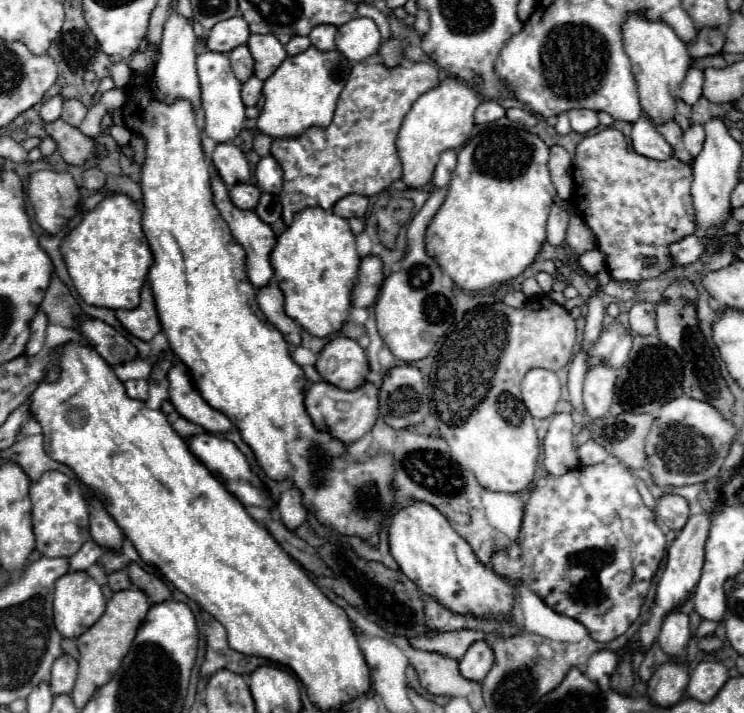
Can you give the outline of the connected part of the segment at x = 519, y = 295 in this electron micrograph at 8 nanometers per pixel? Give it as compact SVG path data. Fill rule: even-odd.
M511 291L506 294L503 302L511 307L520 308L527 301L527 297L520 291Z

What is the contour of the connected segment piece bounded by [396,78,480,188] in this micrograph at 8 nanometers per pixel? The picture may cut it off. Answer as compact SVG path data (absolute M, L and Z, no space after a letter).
M446 78L440 86L422 94L412 104L396 140L396 150L402 162L402 180L408 188L422 188L428 184L440 154L444 150L456 150L468 140L474 128L474 110L478 104L478 92L460 78Z

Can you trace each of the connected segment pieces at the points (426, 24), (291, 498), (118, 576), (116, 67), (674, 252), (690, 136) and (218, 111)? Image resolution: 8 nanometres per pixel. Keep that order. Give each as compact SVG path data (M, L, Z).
M420 10L420 12L416 14L416 22L414 22L414 28L416 28L416 32L418 32L420 36L424 36L424 34L428 32L428 28L430 28L430 18L428 18L428 12Z
M290 486L278 500L276 510L288 530L296 530L306 522L306 508L302 506L302 494L296 486Z
M120 570L120 572L112 572L112 574L108 574L108 586L112 588L112 592L120 592L120 590L130 588L132 582L130 582L128 574L126 574L124 570Z
M114 60L114 62L108 66L108 72L110 72L110 76L112 76L112 80L114 80L114 84L116 84L118 88L126 88L126 84L128 84L128 80L130 80L130 74L132 74L126 62Z
M692 234L692 236L682 238L680 242L670 244L668 256L674 266L684 266L684 264L696 262L704 254L704 250L706 250L706 244L700 238L696 238L696 234Z
M690 126L686 132L684 132L684 146L688 148L690 156L696 158L700 152L702 152L702 146L704 146L704 140L706 140L706 132L702 126Z
M204 52L198 56L196 60L198 66L198 78L200 78L200 86L202 86L202 108L204 108L204 116L206 116L206 124L204 124L204 134L210 136L216 142L232 142L240 130L244 128L244 102L240 98L240 80L234 76L230 60L226 54L218 54L218 52Z

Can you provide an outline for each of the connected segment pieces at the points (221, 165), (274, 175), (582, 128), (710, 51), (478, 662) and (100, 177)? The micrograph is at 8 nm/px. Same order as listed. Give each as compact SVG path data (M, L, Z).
M218 144L210 156L212 166L226 186L234 186L240 182L248 182L250 166L242 150L234 144Z
M266 156L256 166L256 180L258 186L268 194L280 194L282 190L282 168L272 156Z
M570 110L568 118L572 124L572 130L578 134L586 134L586 132L598 128L598 124L600 124L598 112L594 112L594 110Z
M702 28L696 34L696 40L688 46L688 52L692 58L706 58L720 54L724 46L724 32L716 28Z
M474 642L468 648L468 652L464 654L464 658L460 660L458 670L466 680L482 682L484 676L488 674L488 670L492 668L492 664L494 664L492 648L488 644L484 644L484 642Z
M94 166L94 168L84 172L84 188L86 190L96 192L96 190L100 190L104 186L104 182L106 182L106 176L104 176L104 172L100 168Z

